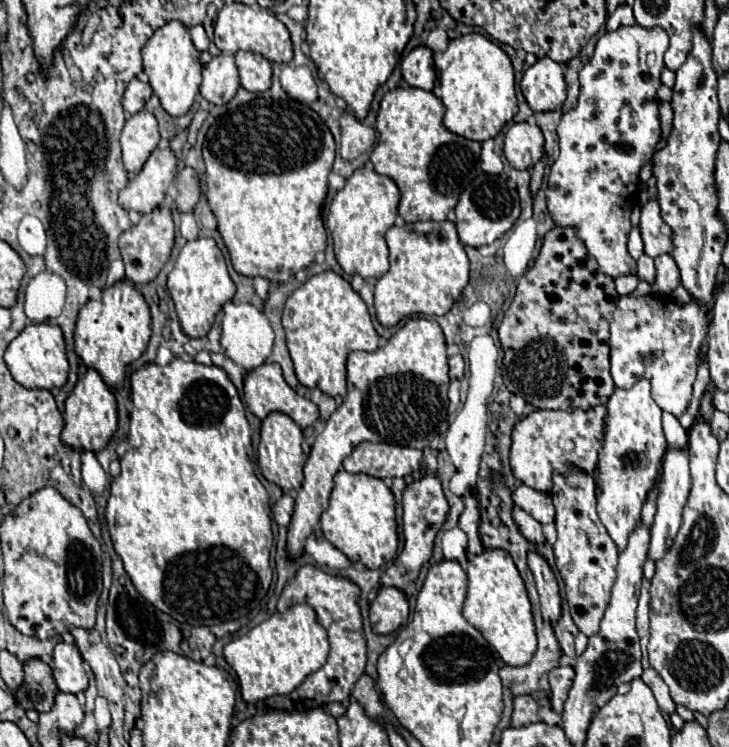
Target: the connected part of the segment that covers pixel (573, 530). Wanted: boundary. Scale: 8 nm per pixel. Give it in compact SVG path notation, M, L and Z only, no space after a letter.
M572 468L568 474L554 472L552 502L556 506L556 532L558 532L558 540L554 544L554 556L556 556L556 568L566 584L566 600L570 606L570 614L572 614L574 624L580 628L580 632L584 632L586 636L594 636L600 630L600 620L610 602L610 590L616 582L616 566L618 566L616 544L612 542L612 538L608 538L608 532L604 530L604 526L596 514L594 476L578 470L578 468Z

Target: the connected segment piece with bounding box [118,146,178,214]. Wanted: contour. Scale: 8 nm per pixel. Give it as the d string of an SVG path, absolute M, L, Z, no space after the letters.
M158 146L146 160L140 174L118 194L120 206L150 214L166 196L166 188L176 178L176 156L170 146Z

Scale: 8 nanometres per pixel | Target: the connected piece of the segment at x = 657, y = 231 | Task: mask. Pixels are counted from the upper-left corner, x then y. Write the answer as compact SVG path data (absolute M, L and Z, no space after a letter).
M648 202L642 206L640 232L642 232L642 240L644 240L644 252L648 256L656 258L660 254L672 254L672 250L674 250L672 230L662 220L658 202Z

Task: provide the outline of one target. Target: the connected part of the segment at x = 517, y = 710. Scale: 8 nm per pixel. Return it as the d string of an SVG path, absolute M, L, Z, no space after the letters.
M520 696L514 702L514 714L512 714L512 726L520 728L532 722L540 722L538 716L538 704L532 696Z

